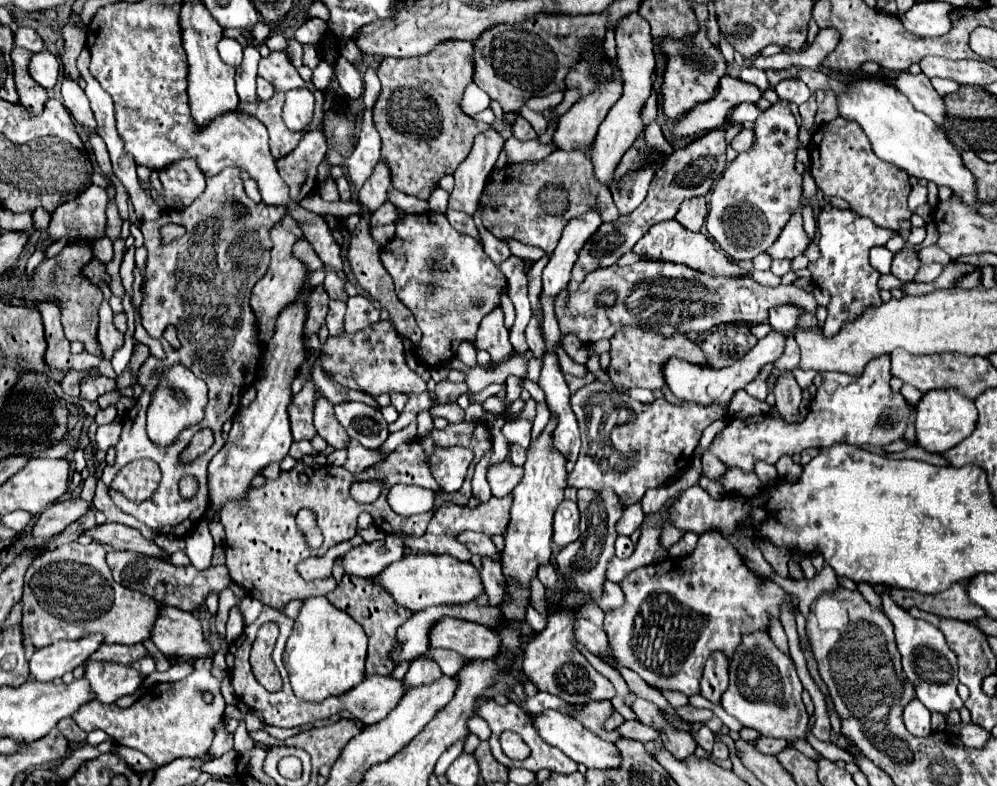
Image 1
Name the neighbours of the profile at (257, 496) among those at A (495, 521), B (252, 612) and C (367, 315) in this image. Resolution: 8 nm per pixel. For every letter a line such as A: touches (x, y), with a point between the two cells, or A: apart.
A: touches (424, 532)
B: touches (255, 598)
C: apart

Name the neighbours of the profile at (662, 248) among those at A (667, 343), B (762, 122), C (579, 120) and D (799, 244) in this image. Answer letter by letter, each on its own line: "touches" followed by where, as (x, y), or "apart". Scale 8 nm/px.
A: apart
B: touches (719, 247)
C: apart
D: apart

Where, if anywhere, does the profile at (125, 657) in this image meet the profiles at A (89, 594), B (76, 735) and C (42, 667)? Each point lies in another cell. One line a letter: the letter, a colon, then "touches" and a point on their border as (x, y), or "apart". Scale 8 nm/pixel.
A: touches (121, 643)
B: apart
C: touches (92, 652)

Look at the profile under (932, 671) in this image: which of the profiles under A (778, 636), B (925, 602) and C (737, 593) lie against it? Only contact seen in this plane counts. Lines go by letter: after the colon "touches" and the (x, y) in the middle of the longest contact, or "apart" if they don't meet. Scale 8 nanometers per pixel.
A: apart
B: touches (894, 602)
C: apart

